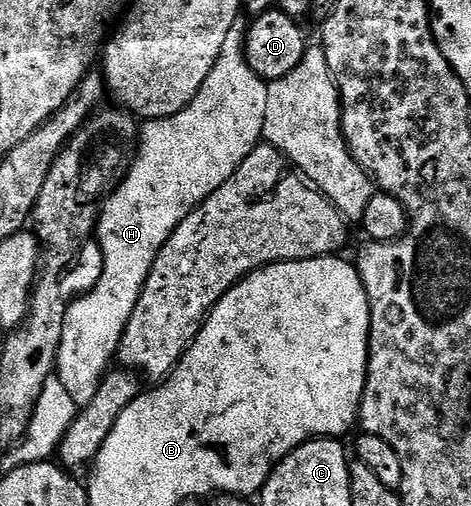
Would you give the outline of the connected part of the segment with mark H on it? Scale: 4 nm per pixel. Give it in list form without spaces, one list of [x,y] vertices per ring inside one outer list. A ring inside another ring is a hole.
[[[240,28],[228,33],[214,68],[210,68],[210,76],[206,76],[198,96],[194,96],[194,100],[190,100],[182,112],[169,118],[153,118],[139,127],[136,157],[128,167],[128,175],[102,203],[98,238],[100,234],[100,254],[104,257],[104,267],[92,290],[74,299],[68,307],[63,307],[62,340],[56,353],[54,371],[63,387],[70,392],[74,404],[80,408],[94,400],[100,381],[109,373],[111,366],[108,365],[117,357],[126,324],[130,324],[130,316],[134,316],[134,308],[142,296],[154,260],[166,240],[170,240],[178,224],[182,224],[182,220],[186,220],[186,216],[190,216],[190,212],[199,208],[211,194],[218,192],[218,188],[222,188],[222,184],[226,184],[226,180],[238,172],[242,160],[246,160],[246,156],[261,145],[268,83],[257,76],[254,68],[250,68],[248,58],[244,55],[244,36],[245,31]]]

